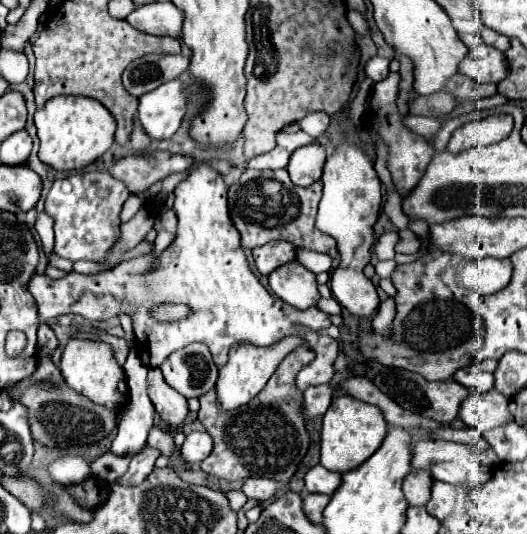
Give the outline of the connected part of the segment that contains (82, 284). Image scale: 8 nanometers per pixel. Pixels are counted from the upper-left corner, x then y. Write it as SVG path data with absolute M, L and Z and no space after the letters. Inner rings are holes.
M202 163L196 169L190 169L186 179L176 185L174 195L178 235L158 261L154 261L154 255L144 255L98 275L70 273L62 279L50 279L38 273L32 275L28 289L38 303L40 323L48 323L62 313L80 313L90 321L104 321L124 311L132 317L136 351L144 351L146 367L160 367L170 353L194 341L204 343L216 365L222 367L228 361L228 351L234 343L248 341L266 347L290 335L292 323L302 323L312 329L304 339L308 341L308 347L316 351L316 359L298 373L298 389L306 391L310 385L330 383L336 375L334 361L338 355L338 343L332 337L318 333L318 329L332 325L330 317L318 307L306 311L284 307L282 299L272 297L262 287L246 261L240 233L232 225L228 213L228 185L224 183L224 177L210 165ZM164 301L186 303L192 307L192 315L170 325L160 325L150 315L150 309Z

